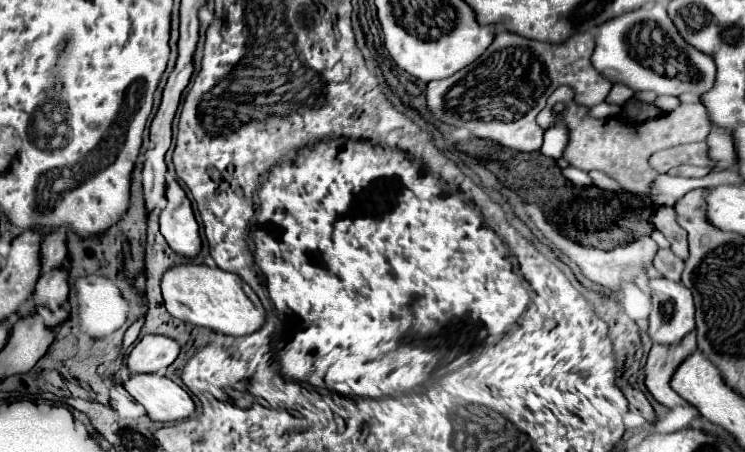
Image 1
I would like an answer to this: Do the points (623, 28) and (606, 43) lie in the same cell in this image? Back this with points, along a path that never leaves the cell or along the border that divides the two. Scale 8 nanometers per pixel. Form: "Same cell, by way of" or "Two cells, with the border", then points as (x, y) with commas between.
Same cell, by way of (611, 32)

